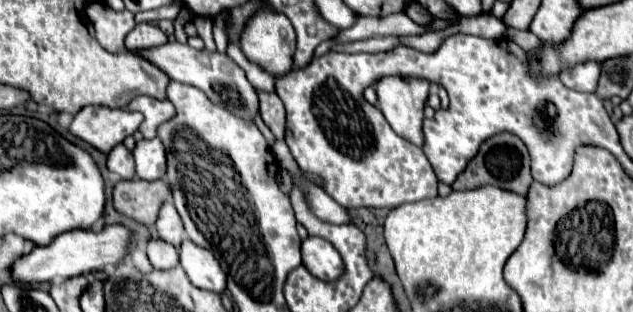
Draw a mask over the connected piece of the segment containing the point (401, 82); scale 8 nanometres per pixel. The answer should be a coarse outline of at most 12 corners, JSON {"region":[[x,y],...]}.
{"region":[[381,77],[379,109],[389,125],[423,145],[423,107],[431,83]]}

